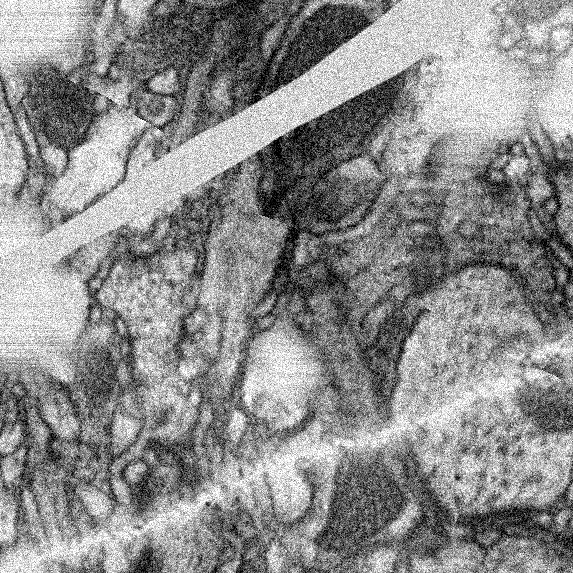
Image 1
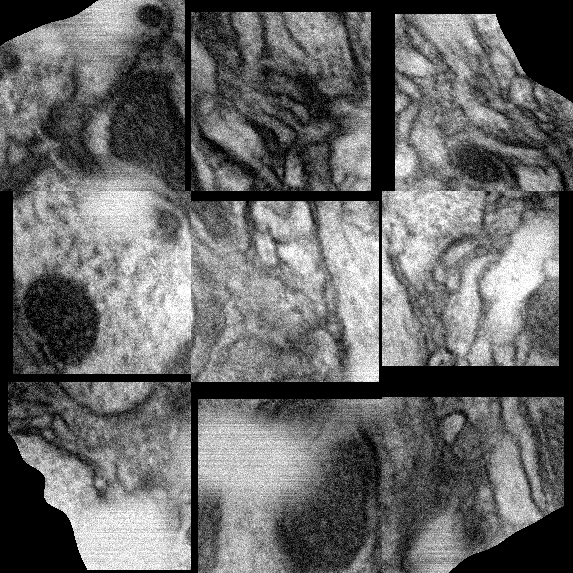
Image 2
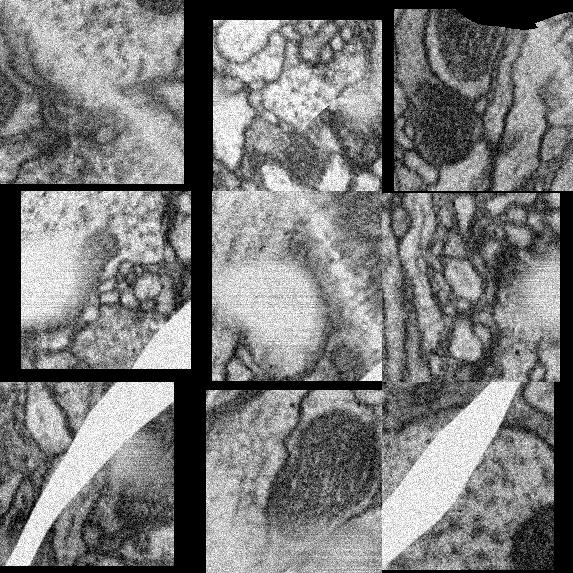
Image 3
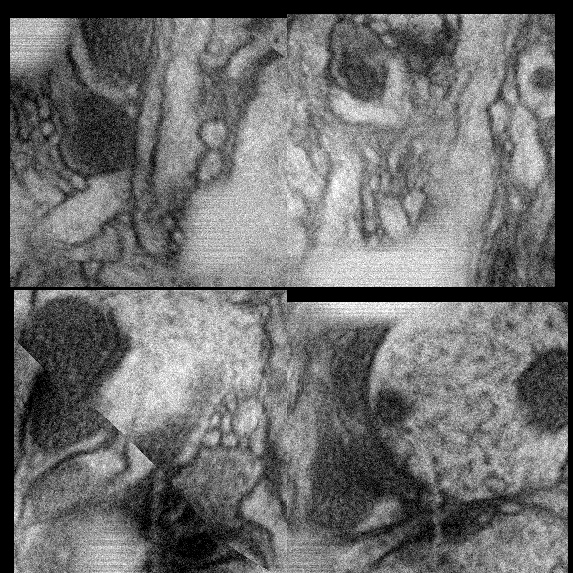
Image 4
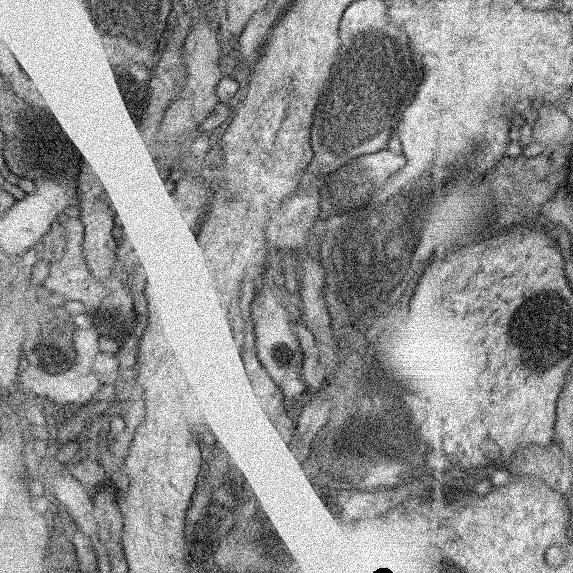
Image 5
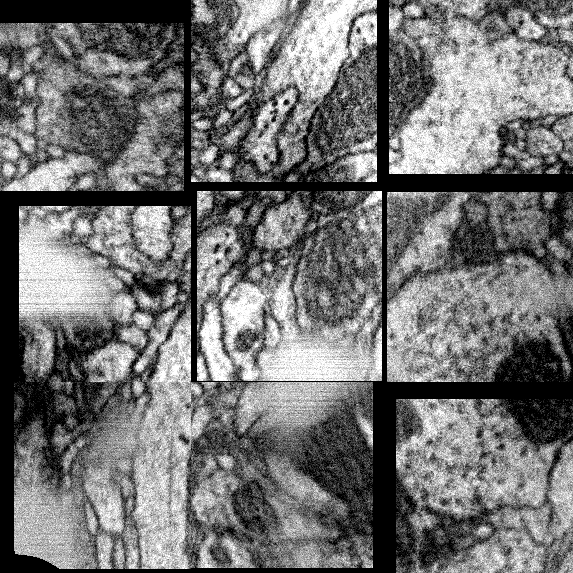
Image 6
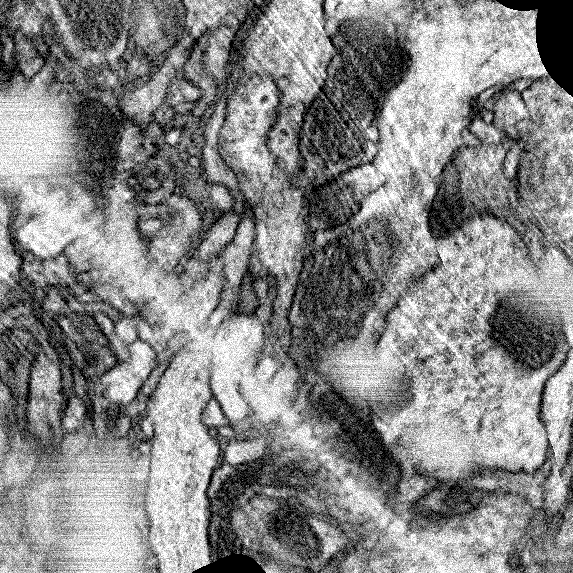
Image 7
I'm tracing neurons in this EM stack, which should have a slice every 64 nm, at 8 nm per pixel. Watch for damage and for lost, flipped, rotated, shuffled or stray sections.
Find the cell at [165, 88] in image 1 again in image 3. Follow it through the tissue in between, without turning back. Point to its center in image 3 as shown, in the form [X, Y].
[565, 116]

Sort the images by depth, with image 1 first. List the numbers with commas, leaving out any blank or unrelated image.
1, 2, 3, 4, 5, 6, 7

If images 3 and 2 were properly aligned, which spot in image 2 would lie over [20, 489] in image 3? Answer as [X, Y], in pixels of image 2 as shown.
[239, 76]

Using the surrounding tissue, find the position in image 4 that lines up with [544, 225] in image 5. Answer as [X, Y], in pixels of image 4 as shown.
[244, 526]

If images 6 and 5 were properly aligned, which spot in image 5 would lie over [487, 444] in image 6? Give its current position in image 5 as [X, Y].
[495, 375]

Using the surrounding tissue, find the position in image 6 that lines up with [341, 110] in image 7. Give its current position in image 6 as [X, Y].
[345, 108]

